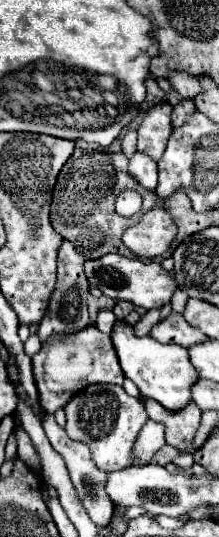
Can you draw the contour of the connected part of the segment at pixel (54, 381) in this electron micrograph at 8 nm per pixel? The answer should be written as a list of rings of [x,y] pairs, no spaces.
[[[95,326],[81,328],[73,334],[59,334],[41,344],[41,350],[31,358],[33,380],[39,392],[39,406],[43,414],[55,414],[67,406],[67,400],[87,388],[87,384],[123,384],[125,376],[119,368],[111,338],[99,332]]]

